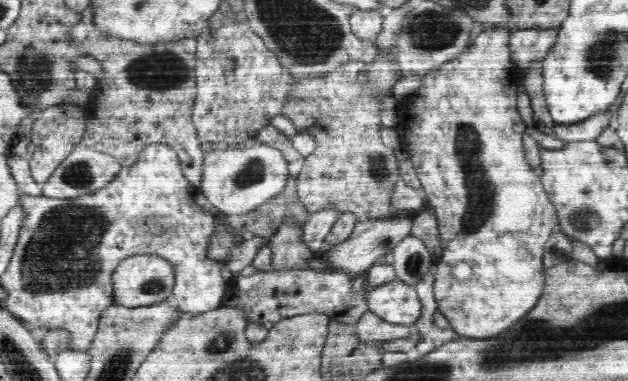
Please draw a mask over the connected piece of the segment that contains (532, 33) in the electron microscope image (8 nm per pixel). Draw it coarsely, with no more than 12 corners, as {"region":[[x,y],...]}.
{"region":[[534,27],[509,36],[512,63],[520,72],[541,63],[559,29]]}

